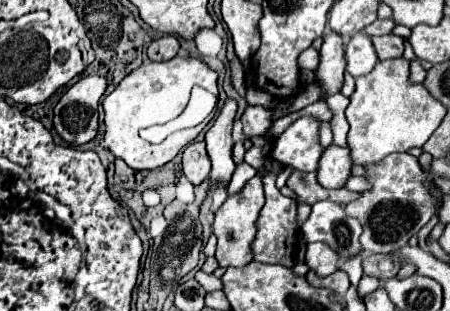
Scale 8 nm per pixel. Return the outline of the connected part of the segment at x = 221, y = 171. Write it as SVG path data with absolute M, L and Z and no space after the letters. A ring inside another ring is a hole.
M226 100L220 114L212 122L210 130L206 132L206 150L212 160L212 170L208 176L210 190L212 186L228 186L228 180L236 168L232 160L232 122L236 116L236 102Z

